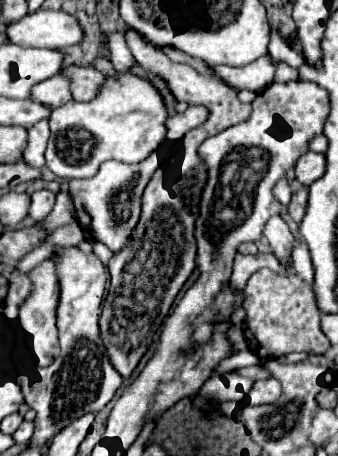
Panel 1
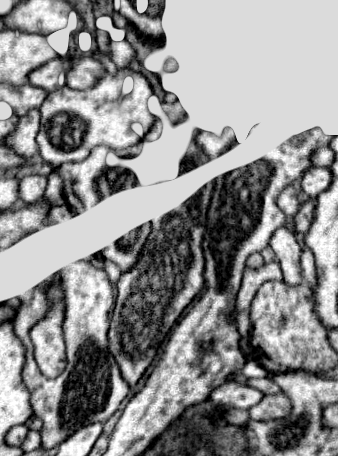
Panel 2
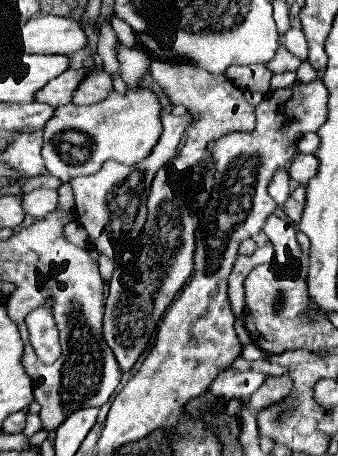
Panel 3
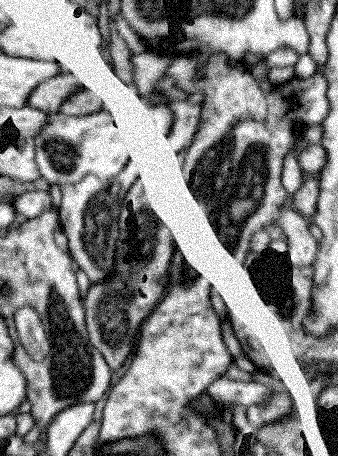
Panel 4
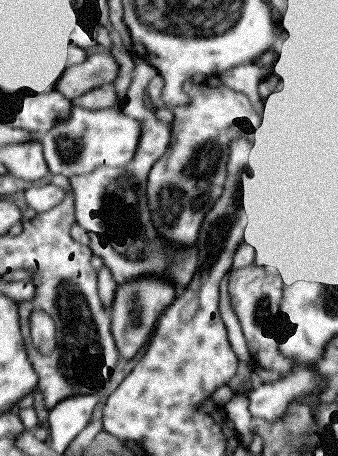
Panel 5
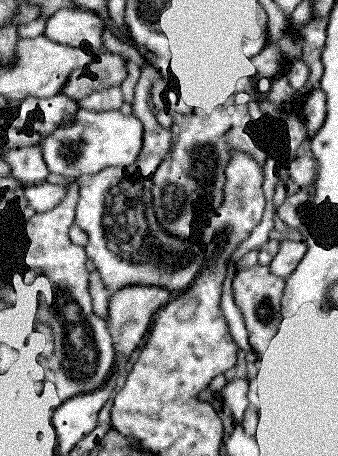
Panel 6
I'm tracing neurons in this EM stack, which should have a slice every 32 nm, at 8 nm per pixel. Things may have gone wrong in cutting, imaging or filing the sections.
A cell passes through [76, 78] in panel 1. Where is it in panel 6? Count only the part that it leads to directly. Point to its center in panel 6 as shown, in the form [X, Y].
[107, 99]

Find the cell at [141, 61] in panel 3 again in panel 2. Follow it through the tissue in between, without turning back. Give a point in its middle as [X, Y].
[122, 52]

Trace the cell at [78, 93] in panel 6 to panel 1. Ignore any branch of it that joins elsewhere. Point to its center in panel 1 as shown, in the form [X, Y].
[55, 93]

